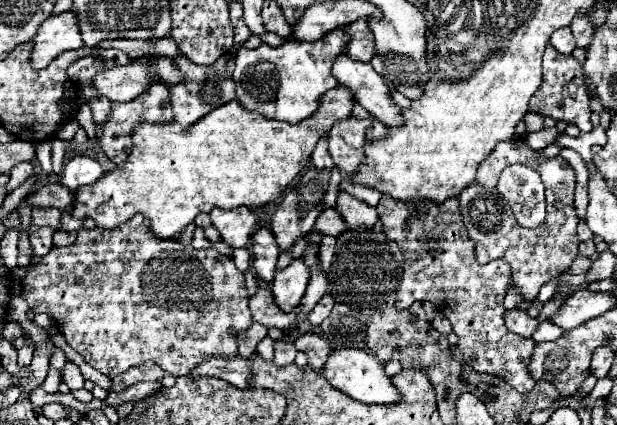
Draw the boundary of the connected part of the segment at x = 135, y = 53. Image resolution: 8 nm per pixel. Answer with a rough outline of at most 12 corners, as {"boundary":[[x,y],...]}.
{"boundary":[[102,41],[96,49],[120,49],[132,61],[150,53],[152,41]]}

